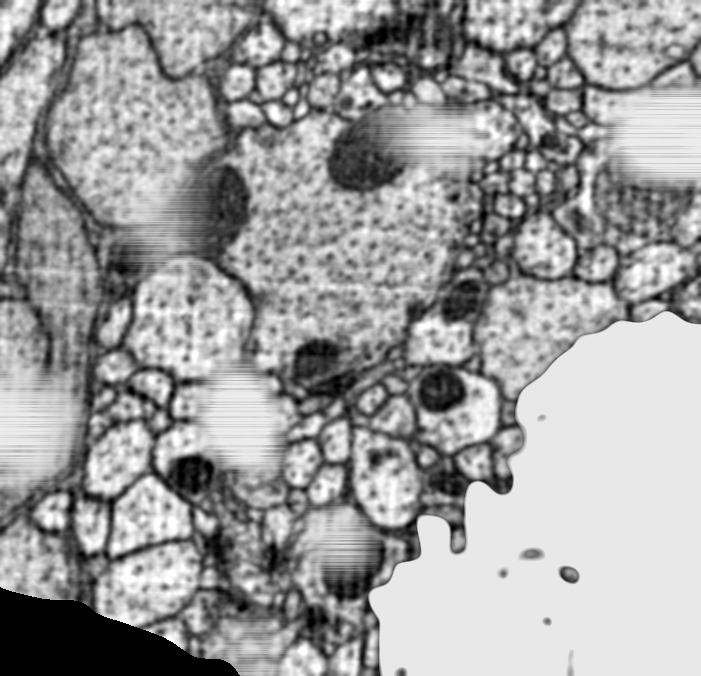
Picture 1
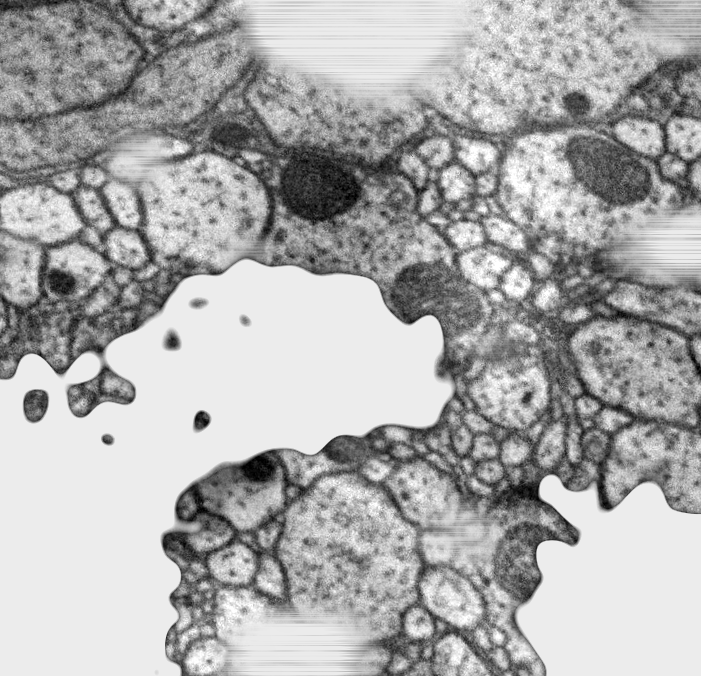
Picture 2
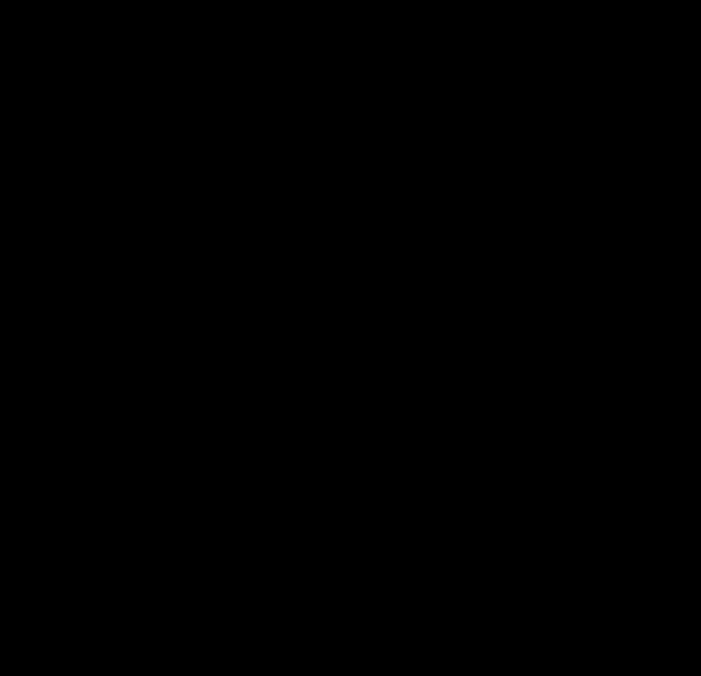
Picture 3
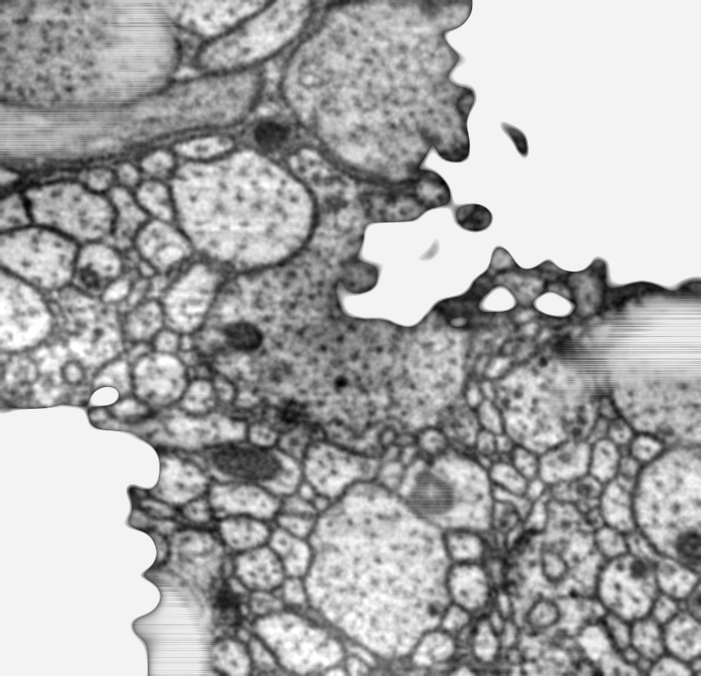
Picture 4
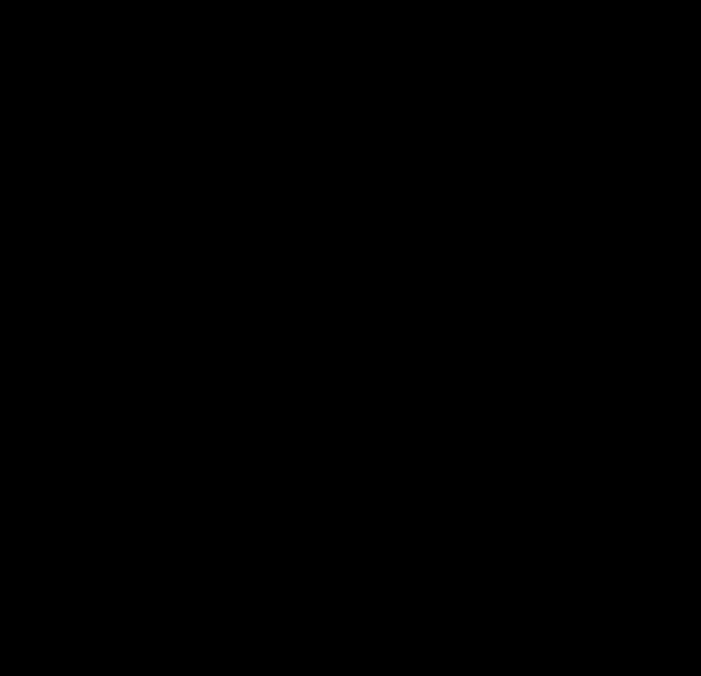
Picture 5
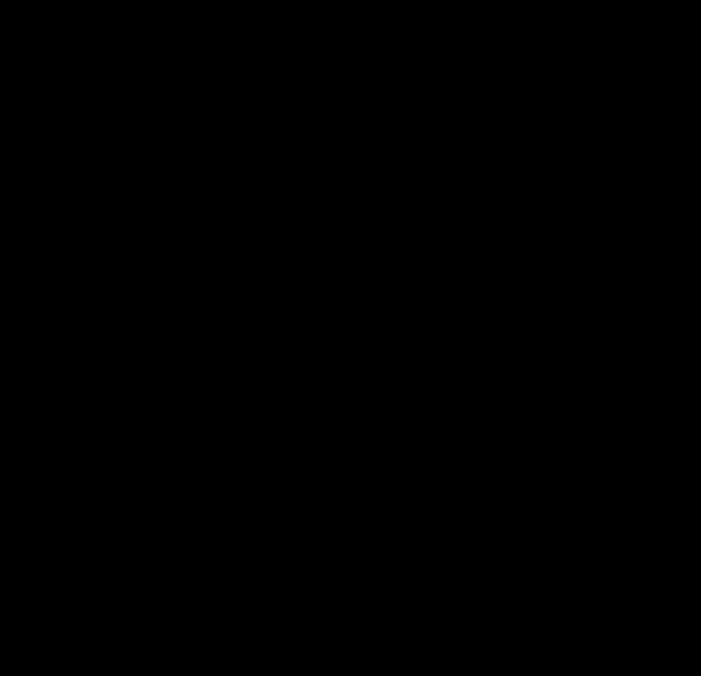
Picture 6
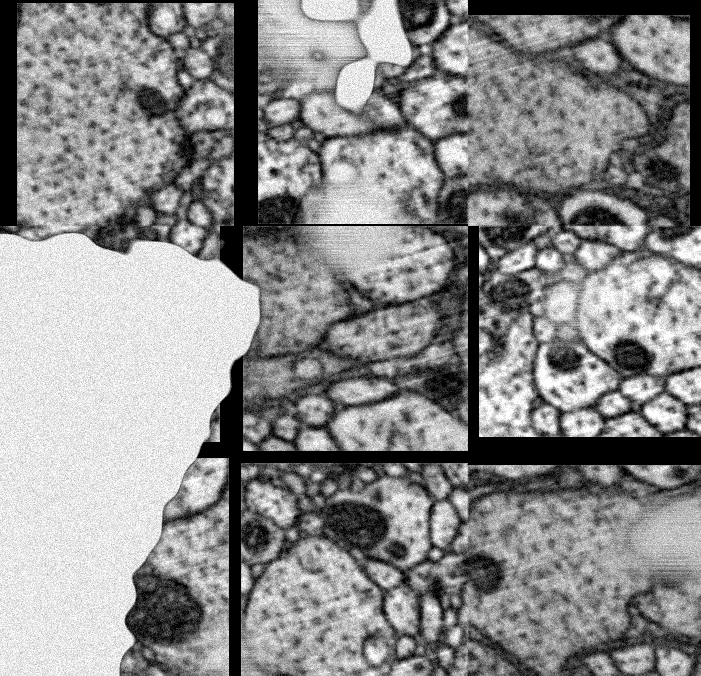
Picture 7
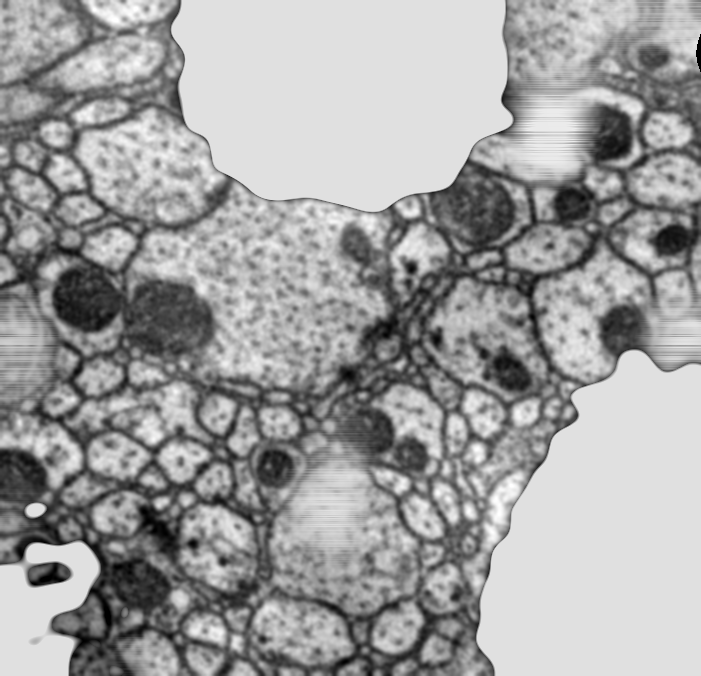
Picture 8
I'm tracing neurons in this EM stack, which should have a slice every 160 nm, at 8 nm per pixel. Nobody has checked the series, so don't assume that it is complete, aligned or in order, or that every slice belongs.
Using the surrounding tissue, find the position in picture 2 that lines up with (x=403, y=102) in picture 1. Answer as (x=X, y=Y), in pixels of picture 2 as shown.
(x=500, y=308)

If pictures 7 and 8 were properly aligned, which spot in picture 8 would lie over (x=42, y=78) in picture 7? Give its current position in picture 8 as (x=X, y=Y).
(x=265, y=236)

